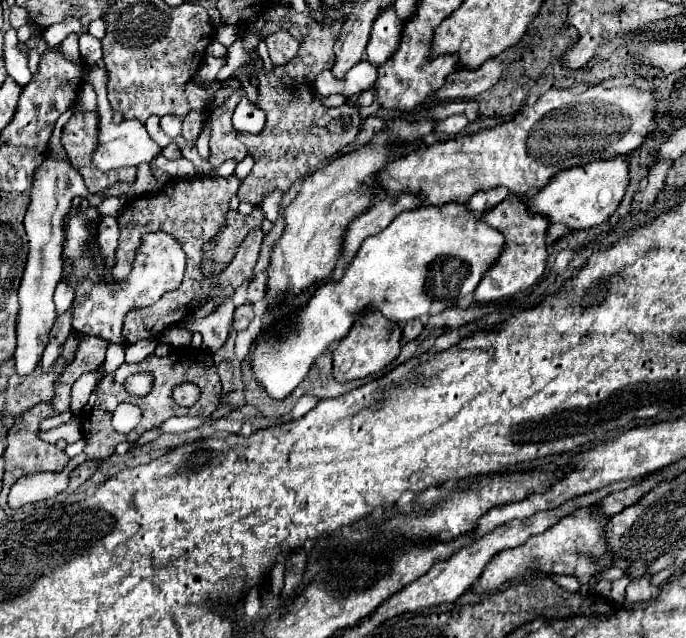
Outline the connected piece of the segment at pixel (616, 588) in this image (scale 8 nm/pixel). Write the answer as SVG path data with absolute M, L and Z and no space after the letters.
M625 576L612 582L610 600L616 604L622 604L625 597L625 589L632 580L630 576Z

